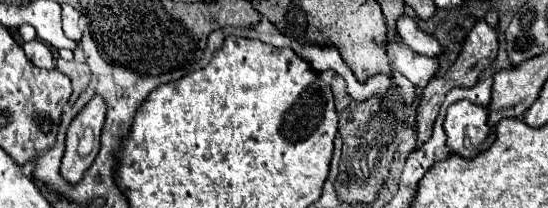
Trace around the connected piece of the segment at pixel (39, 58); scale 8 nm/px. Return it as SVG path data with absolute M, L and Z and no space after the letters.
M41 40L25 42L25 44L23 44L23 50L25 50L25 56L27 56L37 68L45 68L45 70L51 70L51 68L53 68L53 54L51 54L49 46L43 44Z

